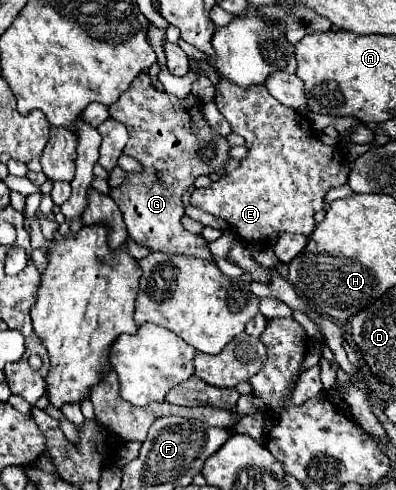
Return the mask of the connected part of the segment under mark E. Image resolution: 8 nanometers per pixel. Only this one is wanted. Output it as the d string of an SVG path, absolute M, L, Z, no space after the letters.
M220 76L216 84L214 104L220 110L220 114L228 120L232 132L244 136L248 154L240 160L240 166L236 170L224 174L218 182L210 184L208 188L194 190L190 196L190 204L212 216L226 220L236 232L236 236L248 246L262 246L272 238L272 234L282 232L302 234L308 238L316 226L312 216L316 210L324 206L326 192L348 182L350 168L342 164L342 150L336 146L322 144L316 132L312 132L312 122L300 112L282 106L276 98L268 94L264 84L240 88L228 78Z

